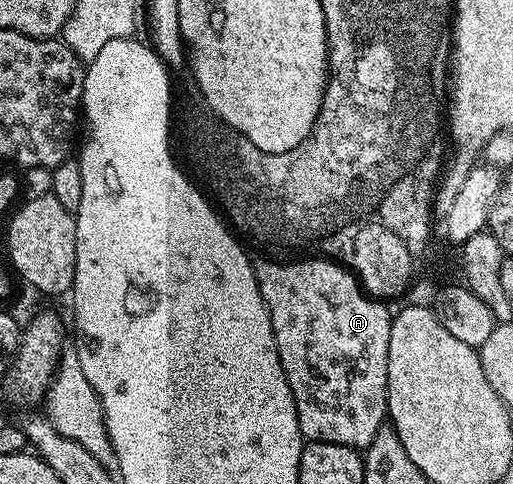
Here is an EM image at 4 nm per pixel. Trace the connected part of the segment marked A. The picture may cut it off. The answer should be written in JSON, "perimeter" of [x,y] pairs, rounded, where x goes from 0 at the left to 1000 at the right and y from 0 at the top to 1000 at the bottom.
{"perimeter":[[[503,535],[495,539],[495,566],[530,659],[561,800],[569,800],[577,824],[591,905],[598,913],[663,915],[700,932],[715,930],[756,862],[752,802],[762,640],[752,640],[743,620],[715,610],[680,556],[641,535],[573,535],[563,543]]]}

